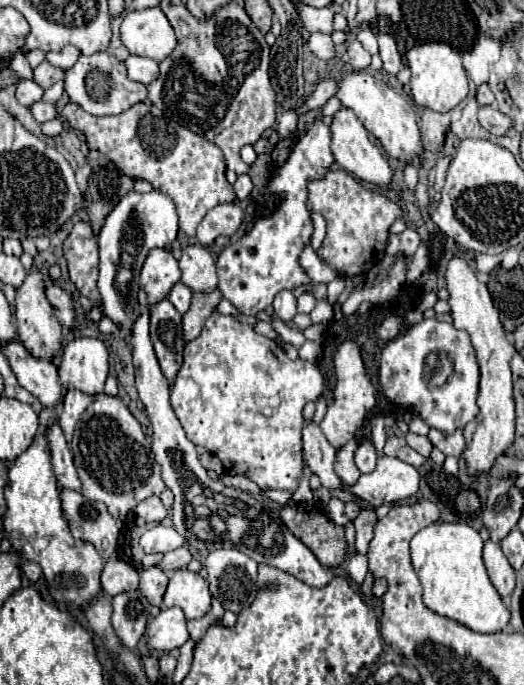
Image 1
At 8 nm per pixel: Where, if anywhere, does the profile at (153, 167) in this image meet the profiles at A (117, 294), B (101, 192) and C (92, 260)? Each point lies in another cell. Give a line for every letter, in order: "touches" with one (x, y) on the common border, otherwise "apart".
A: touches (173, 204)
B: touches (113, 163)
C: apart

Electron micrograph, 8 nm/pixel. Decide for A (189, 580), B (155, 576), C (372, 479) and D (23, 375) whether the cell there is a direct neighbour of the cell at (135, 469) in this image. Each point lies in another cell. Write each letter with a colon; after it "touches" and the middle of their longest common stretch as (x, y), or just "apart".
A: apart
B: apart
C: apart
D: touches (62, 401)

